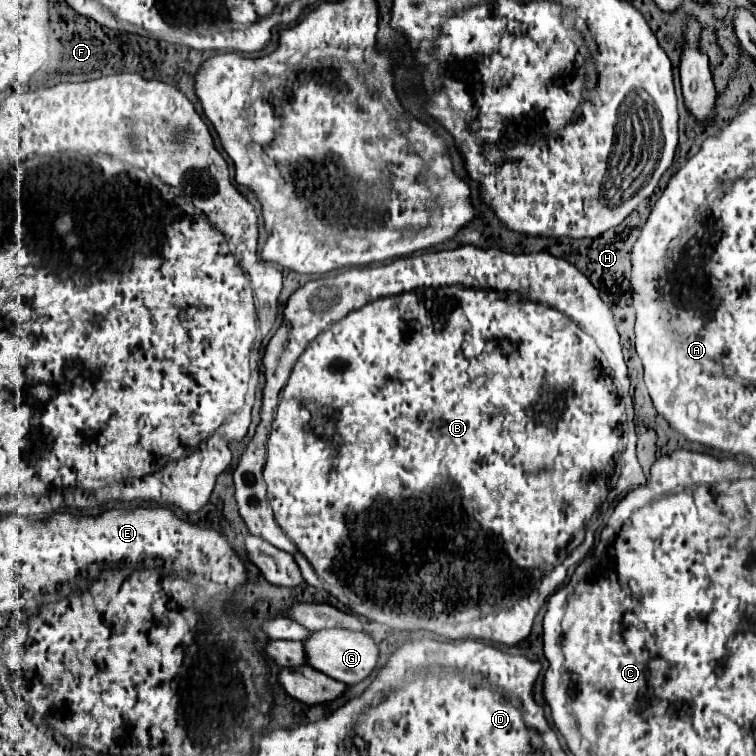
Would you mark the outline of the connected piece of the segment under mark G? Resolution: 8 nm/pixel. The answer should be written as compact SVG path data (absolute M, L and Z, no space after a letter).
M321 628L321 630L313 630L309 632L303 640L303 650L305 650L305 660L309 662L309 666L313 666L315 670L331 676L337 682L343 684L357 684L363 678L367 678L371 674L371 670L375 668L377 662L377 646L375 642L369 638L367 632L363 630L349 630L349 628Z

